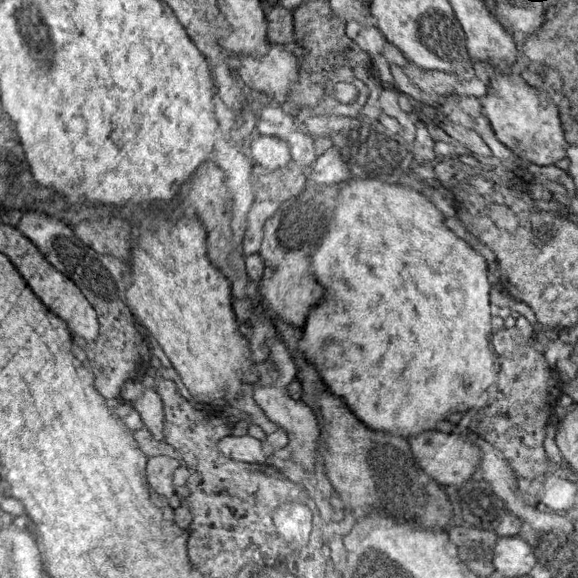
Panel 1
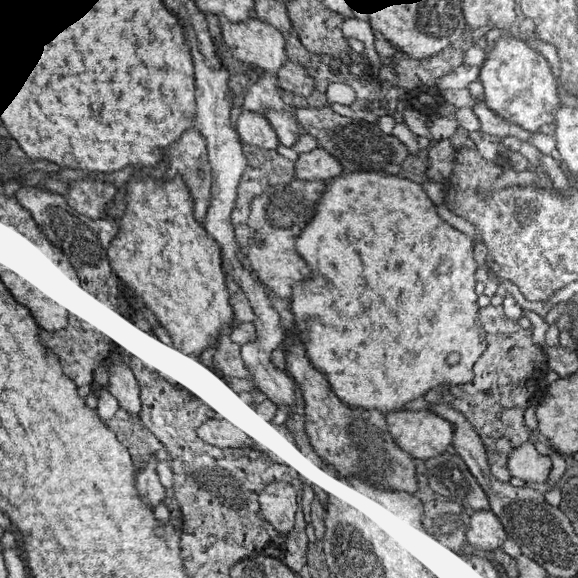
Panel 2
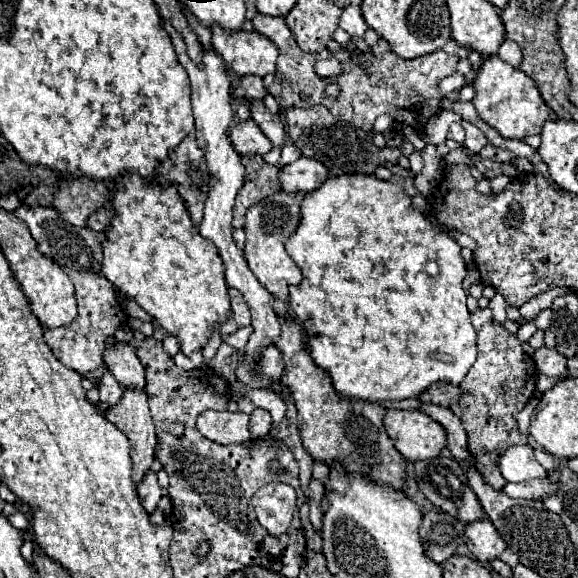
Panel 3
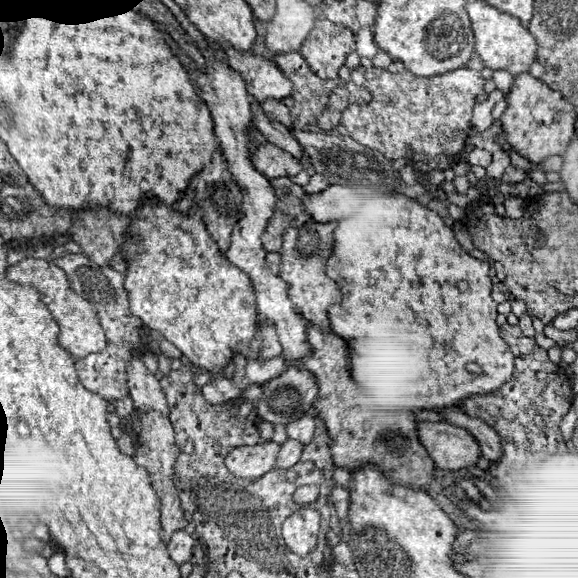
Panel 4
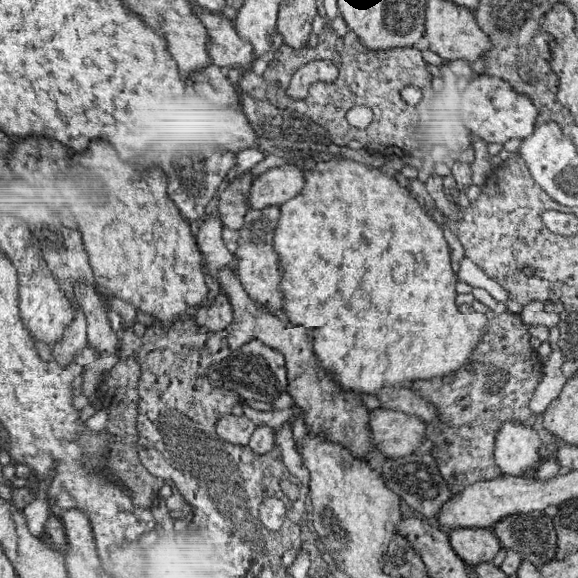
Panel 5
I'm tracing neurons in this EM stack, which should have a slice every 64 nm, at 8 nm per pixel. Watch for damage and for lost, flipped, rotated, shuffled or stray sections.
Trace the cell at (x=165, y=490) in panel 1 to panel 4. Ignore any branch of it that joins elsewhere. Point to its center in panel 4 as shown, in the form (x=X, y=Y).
(x=180, y=548)

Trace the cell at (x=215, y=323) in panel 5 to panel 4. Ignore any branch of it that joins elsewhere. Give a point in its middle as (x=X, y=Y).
(x=271, y=348)

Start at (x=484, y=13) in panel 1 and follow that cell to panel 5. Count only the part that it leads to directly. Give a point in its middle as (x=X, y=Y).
(x=453, y=32)

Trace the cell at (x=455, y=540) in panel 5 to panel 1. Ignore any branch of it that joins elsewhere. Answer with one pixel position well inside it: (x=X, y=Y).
(x=513, y=558)

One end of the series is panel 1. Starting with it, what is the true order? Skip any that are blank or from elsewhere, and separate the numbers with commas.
1, 2, 3, 4, 5

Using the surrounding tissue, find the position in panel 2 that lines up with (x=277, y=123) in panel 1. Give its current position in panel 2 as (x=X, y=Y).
(x=267, y=105)

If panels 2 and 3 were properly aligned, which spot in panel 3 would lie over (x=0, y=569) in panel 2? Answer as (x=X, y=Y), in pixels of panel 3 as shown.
(x=12, y=546)

